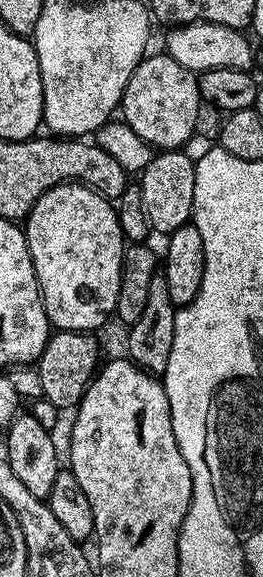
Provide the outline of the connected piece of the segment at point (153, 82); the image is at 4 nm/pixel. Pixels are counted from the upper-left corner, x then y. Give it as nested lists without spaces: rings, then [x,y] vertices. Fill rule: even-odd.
[[[165,52],[153,54],[143,58],[132,72],[124,88],[120,118],[150,147],[177,150],[199,129],[198,109],[203,109],[204,103],[198,91],[198,74],[176,64]]]

